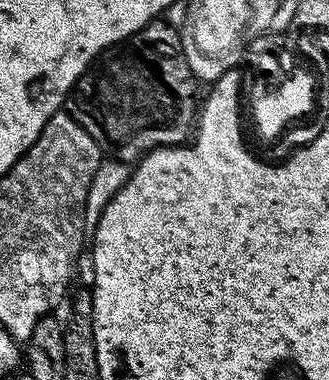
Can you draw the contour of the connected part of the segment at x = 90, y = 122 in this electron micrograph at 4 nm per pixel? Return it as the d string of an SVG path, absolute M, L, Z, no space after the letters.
M163 22L147 24L130 40L112 47L106 53L104 68L96 67L95 92L87 92L86 79L78 80L73 89L74 111L82 117L81 123L100 149L111 148L110 155L124 162L138 162L155 148L174 148L188 143L193 129L197 124L195 116L195 75L189 70L189 62L183 53L183 38L178 27L170 28Z

